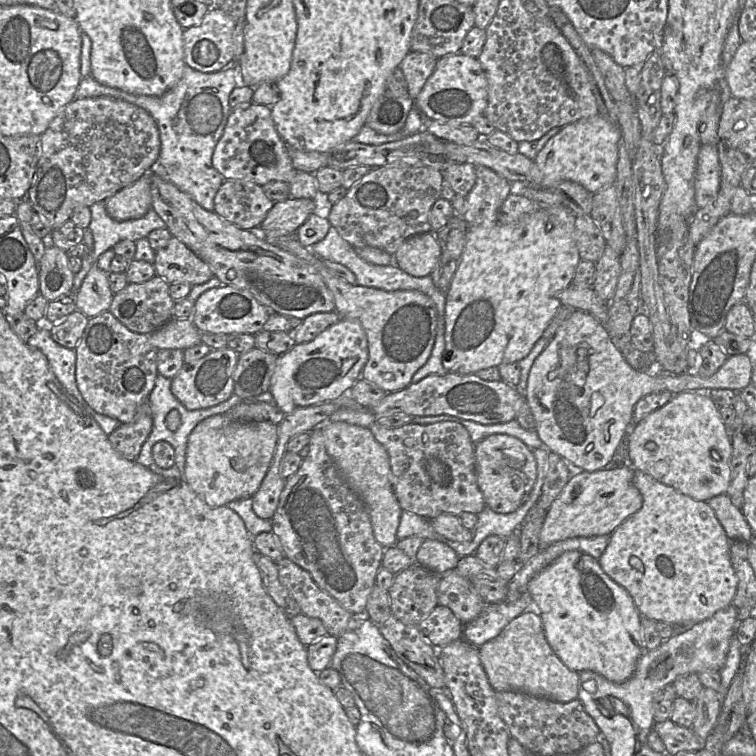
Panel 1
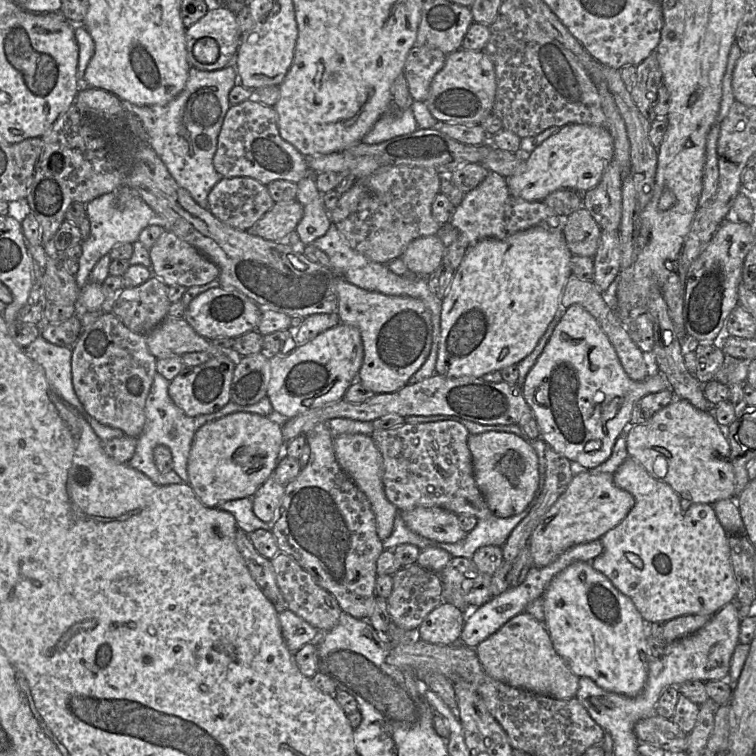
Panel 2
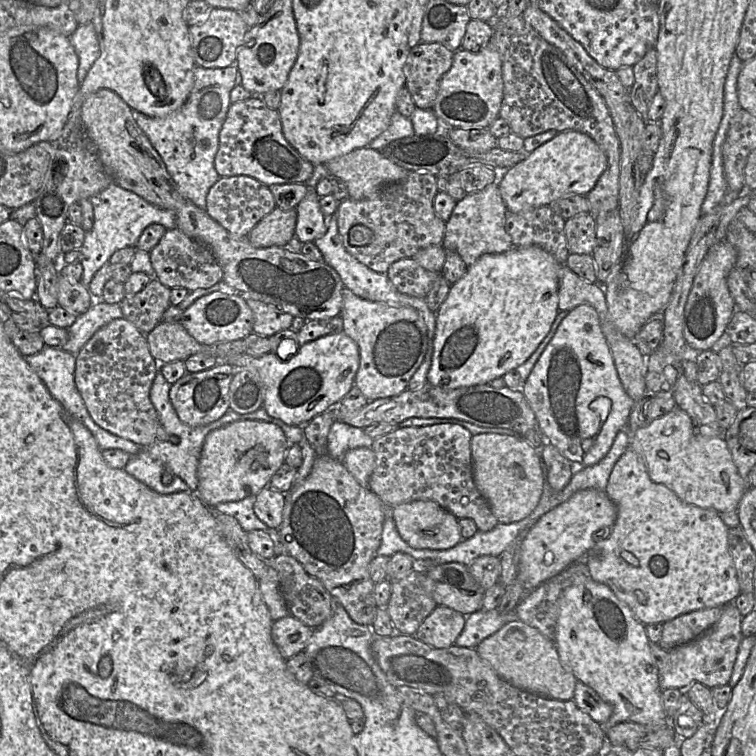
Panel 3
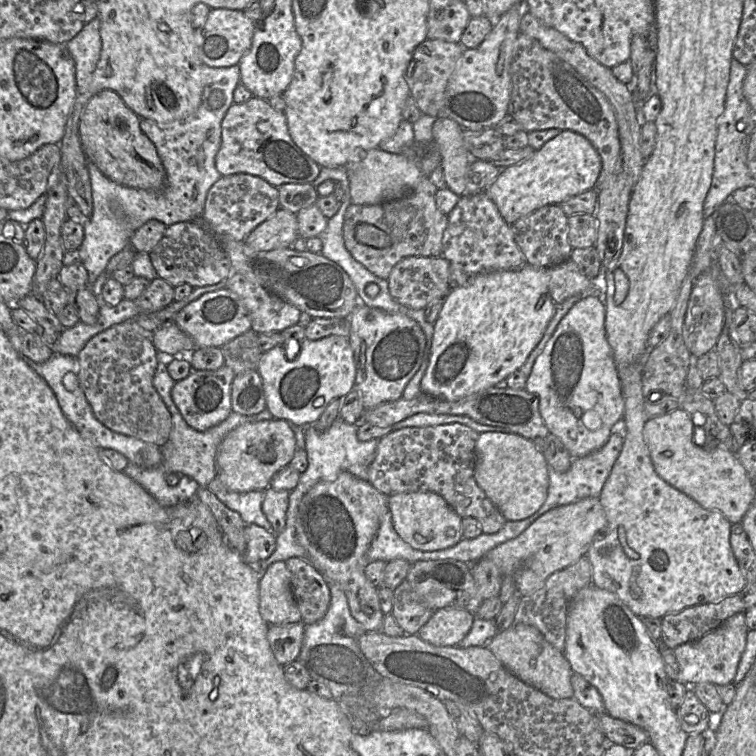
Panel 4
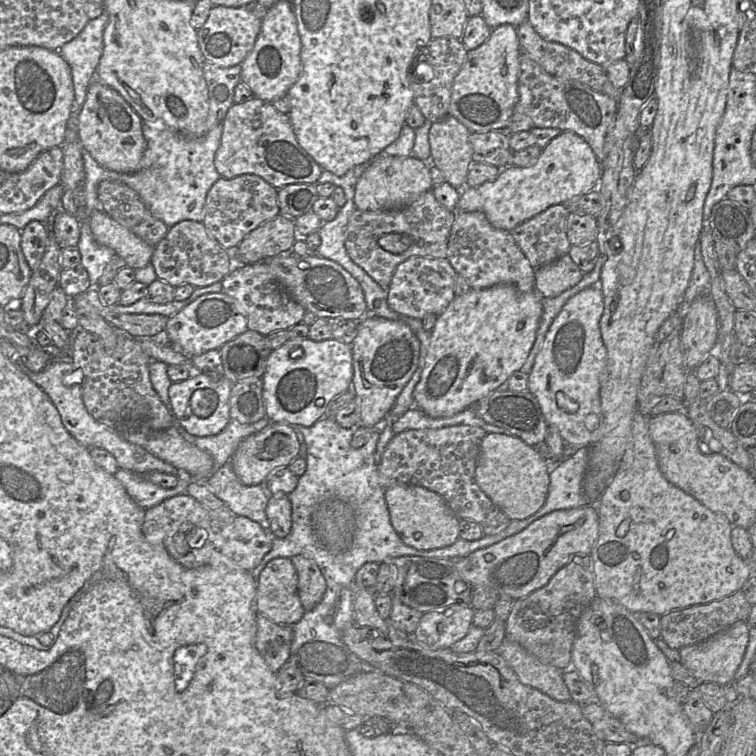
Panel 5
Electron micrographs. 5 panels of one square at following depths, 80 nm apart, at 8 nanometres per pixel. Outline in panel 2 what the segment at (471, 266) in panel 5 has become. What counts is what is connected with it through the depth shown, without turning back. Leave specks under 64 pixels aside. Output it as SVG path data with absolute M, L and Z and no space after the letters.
M489 171L476 188L465 193L461 204L455 207L450 224L465 236L467 248L484 239L504 239L509 235L504 222L504 211L509 197L506 178L494 171Z

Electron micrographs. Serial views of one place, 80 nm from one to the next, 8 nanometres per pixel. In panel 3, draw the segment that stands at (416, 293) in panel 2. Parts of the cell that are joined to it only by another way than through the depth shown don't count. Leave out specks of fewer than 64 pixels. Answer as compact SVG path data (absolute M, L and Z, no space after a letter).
M336 212L332 216L327 217L326 233L313 242L323 255L323 261L337 271L344 286L351 290L354 294L366 300L374 302L386 302L390 306L394 307L412 307L422 316L427 327L428 348L423 362L411 377L407 389L417 390L421 388L427 382L427 373L432 363L434 351L433 339L436 328L436 313L432 312L428 308L424 298L417 298L400 293L391 283L386 273L378 273L373 271L347 252L343 245L341 235L338 231Z

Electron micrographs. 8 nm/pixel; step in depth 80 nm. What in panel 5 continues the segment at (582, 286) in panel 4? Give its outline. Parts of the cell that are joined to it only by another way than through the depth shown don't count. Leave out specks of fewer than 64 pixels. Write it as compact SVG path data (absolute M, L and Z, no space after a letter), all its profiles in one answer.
M568 254L535 270L535 289L543 297L560 295L578 284L584 276Z

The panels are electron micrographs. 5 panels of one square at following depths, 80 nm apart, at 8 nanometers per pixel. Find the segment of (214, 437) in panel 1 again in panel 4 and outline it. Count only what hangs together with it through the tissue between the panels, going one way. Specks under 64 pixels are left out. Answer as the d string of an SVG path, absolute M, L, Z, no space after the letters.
M284 419L248 422L231 430L216 453L217 476L234 492L265 491L273 476L287 466L297 450L294 426Z

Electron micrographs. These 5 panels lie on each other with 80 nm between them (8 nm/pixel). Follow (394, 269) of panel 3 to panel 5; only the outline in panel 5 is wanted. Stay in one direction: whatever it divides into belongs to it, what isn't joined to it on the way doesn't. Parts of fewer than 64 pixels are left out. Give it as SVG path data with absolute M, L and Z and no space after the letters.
M412 256L401 262L392 276L387 303L391 310L422 320L428 314L441 315L455 298L458 273L447 258Z

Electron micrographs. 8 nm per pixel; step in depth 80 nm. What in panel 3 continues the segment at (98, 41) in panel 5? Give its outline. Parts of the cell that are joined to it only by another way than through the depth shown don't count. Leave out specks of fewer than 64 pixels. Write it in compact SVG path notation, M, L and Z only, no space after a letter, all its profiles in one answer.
M82 24L69 37L78 56L77 80L81 84L100 55L100 47L94 25Z

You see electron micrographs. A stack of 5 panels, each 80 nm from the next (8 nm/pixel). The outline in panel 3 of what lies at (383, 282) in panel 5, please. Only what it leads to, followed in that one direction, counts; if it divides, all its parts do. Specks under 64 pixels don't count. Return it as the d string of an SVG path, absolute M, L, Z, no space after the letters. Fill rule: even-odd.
M409 171L408 176L399 182L388 185L379 194L370 199L353 200L346 198L338 203L336 216L338 231L347 252L359 262L378 273L387 273L395 261L412 258L421 249L441 245L444 238L446 222L439 218L434 210L434 198L438 192L437 176L429 172ZM362 224L373 231L374 237L366 246L353 246L349 243L349 231L353 225Z

